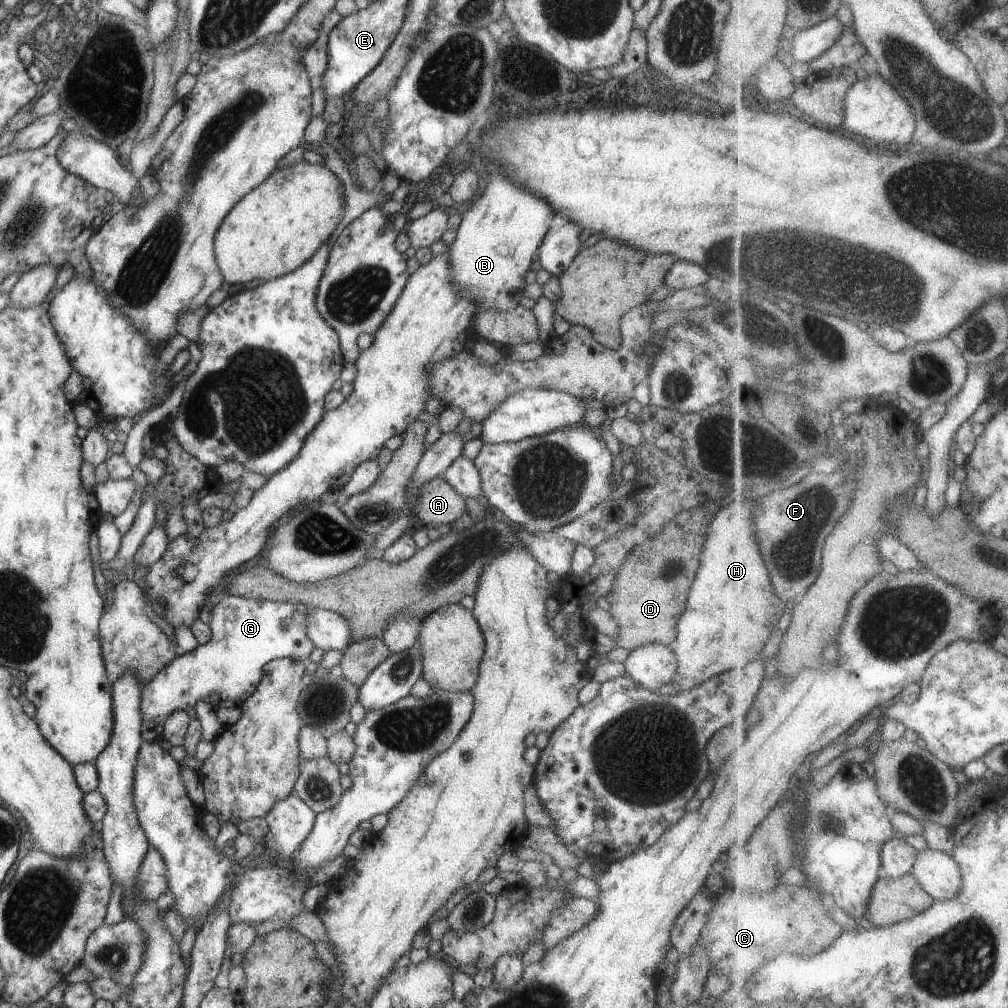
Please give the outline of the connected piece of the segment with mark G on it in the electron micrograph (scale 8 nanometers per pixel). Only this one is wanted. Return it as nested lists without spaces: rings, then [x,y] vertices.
[[[224,596],[210,610],[208,623],[211,638],[207,644],[199,645],[196,650],[184,656],[176,656],[172,664],[162,668],[150,682],[142,688],[140,696],[141,733],[145,738],[161,738],[160,729],[168,716],[178,710],[190,710],[200,700],[206,700],[212,707],[223,702],[224,707],[242,707],[250,696],[254,695],[264,674],[264,666],[272,660],[292,658],[300,662],[309,662],[309,655],[315,650],[308,638],[308,612],[312,607],[300,602],[264,601],[238,596]]]

